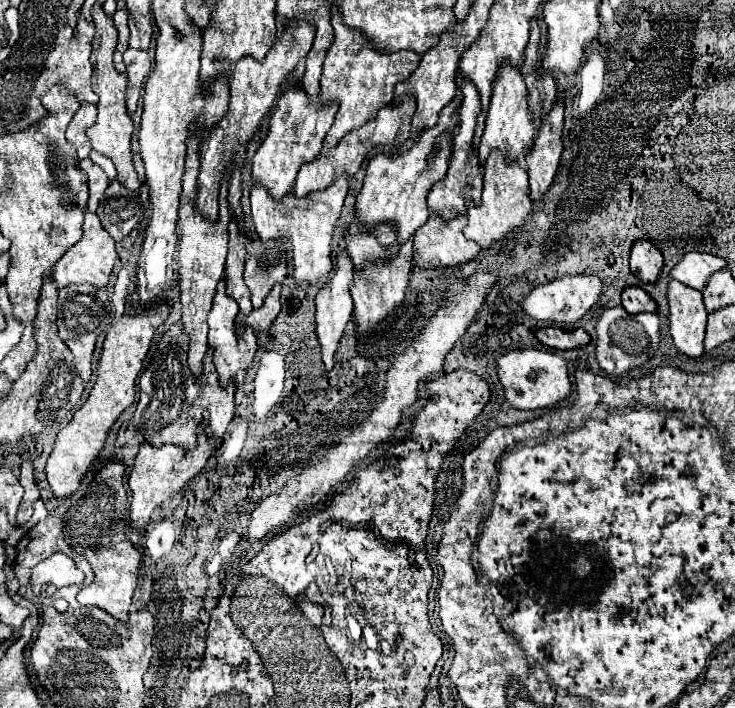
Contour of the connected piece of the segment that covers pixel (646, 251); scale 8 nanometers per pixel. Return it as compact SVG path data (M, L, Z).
M636 241L630 253L630 271L642 283L656 283L664 267L662 253L650 241Z

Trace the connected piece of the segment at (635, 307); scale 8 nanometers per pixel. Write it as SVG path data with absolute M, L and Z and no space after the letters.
M626 287L624 289L622 307L630 313L656 313L654 299L640 287Z

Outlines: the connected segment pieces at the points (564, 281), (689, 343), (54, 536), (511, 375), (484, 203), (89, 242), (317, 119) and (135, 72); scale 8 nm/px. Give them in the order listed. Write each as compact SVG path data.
M572 275L532 289L530 295L522 301L522 309L534 319L554 323L576 323L584 317L584 313L590 311L590 307L600 299L600 295L602 295L602 281L596 275Z
M680 281L668 283L668 307L670 307L670 333L678 351L690 359L698 359L704 353L706 309L702 293L686 287Z
M46 517L44 521L40 521L38 525L34 525L26 535L24 539L20 539L20 543L16 545L16 551L18 551L18 557L14 561L14 573L16 573L16 579L20 584L18 593L26 599L32 599L34 601L34 591L30 587L30 573L32 569L48 559L50 555L62 551L66 555L70 555L76 563L78 569L82 567L90 567L90 563L78 555L64 539L64 533L62 533L62 519L56 519L56 517Z
M518 349L498 357L498 377L504 387L506 401L516 409L550 409L568 399L572 391L566 359L540 349Z
M498 151L490 155L484 169L484 195L478 207L468 203L468 225L464 227L466 239L472 239L482 249L488 249L494 241L504 239L508 233L524 225L532 213L528 175L518 167L518 163L506 163Z
M86 209L84 211L84 235L82 235L82 239L76 245L72 245L64 253L64 257L56 263L52 277L58 283L58 287L66 287L66 285L72 285L72 283L92 283L96 287L106 287L110 271L114 267L114 259L116 259L114 239L110 239L108 231L104 231L96 213L90 213Z
M302 85L286 89L270 115L268 137L260 143L252 159L252 185L266 187L270 197L276 201L284 199L294 187L300 165L310 163L320 155L322 135L330 129L330 119L334 119L334 107L326 107L326 111L322 111L322 107L318 107L318 99L310 103Z
M130 47L124 51L124 63L128 67L128 71L126 71L126 75L128 75L128 99L126 99L126 105L128 105L128 113L134 115L140 91L142 91L142 87L144 87L148 75L150 75L152 63L150 63L148 51L138 51L138 49L130 49Z

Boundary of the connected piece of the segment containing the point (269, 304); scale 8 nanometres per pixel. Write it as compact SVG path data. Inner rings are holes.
M274 285L274 289L268 293L268 297L264 299L264 305L260 309L252 311L250 315L238 315L240 317L238 331L242 327L252 327L254 333L268 331L278 313L280 313L280 285Z

